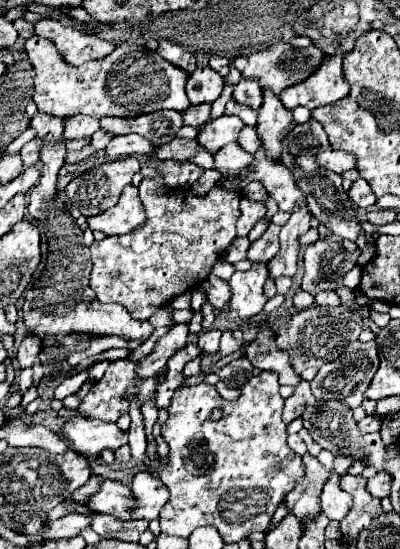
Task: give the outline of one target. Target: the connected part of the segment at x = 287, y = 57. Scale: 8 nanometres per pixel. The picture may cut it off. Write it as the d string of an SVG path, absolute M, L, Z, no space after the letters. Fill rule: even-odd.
M277 43L261 53L253 53L249 57L237 57L233 61L233 65L243 73L243 77L251 77L251 79L259 81L261 89L269 87L275 95L279 95L283 89L297 85L297 83L305 81L307 77L311 77L319 69L323 59L325 59L325 53L313 45L309 45L305 49L297 49L297 47L291 47L289 43Z

